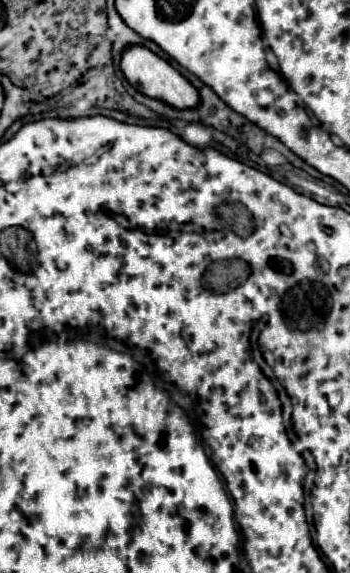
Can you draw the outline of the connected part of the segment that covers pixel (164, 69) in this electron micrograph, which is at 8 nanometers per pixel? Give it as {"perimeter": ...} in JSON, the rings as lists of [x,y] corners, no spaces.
{"perimeter":[[[128,45],[128,49],[122,51],[122,61],[120,61],[120,69],[124,73],[124,77],[128,79],[128,83],[148,95],[148,97],[154,97],[154,99],[160,99],[160,101],[166,101],[168,105],[176,107],[176,109],[192,109],[198,105],[200,101],[200,95],[198,91],[164,59],[160,59],[156,53],[152,53],[150,49],[142,47],[142,45]]]}

